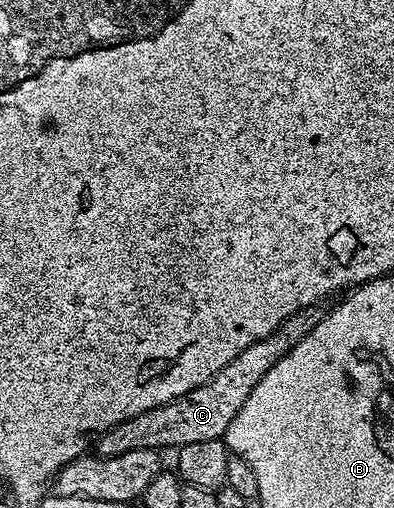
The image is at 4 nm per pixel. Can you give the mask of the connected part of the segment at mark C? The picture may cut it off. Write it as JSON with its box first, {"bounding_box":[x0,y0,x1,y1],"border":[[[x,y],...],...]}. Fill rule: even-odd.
{"bounding_box":[94,307,321,455],"border":[[[310,307],[295,312],[281,328],[274,330],[274,334],[246,346],[246,350],[242,350],[242,354],[238,354],[234,362],[226,362],[226,366],[222,366],[222,370],[214,374],[214,378],[202,382],[202,386],[190,390],[182,398],[148,410],[146,414],[138,414],[103,433],[94,445],[95,455],[122,455],[126,451],[143,448],[175,449],[194,442],[221,439],[230,422],[234,422],[234,414],[238,414],[238,410],[242,410],[246,403],[246,398],[250,398],[254,386],[262,382],[266,370],[270,370],[270,366],[274,366],[274,362],[281,360],[291,348],[298,346],[298,342],[302,342],[302,338],[306,338],[306,334],[310,334],[312,327],[320,321],[321,313],[316,311],[315,307]]]}

